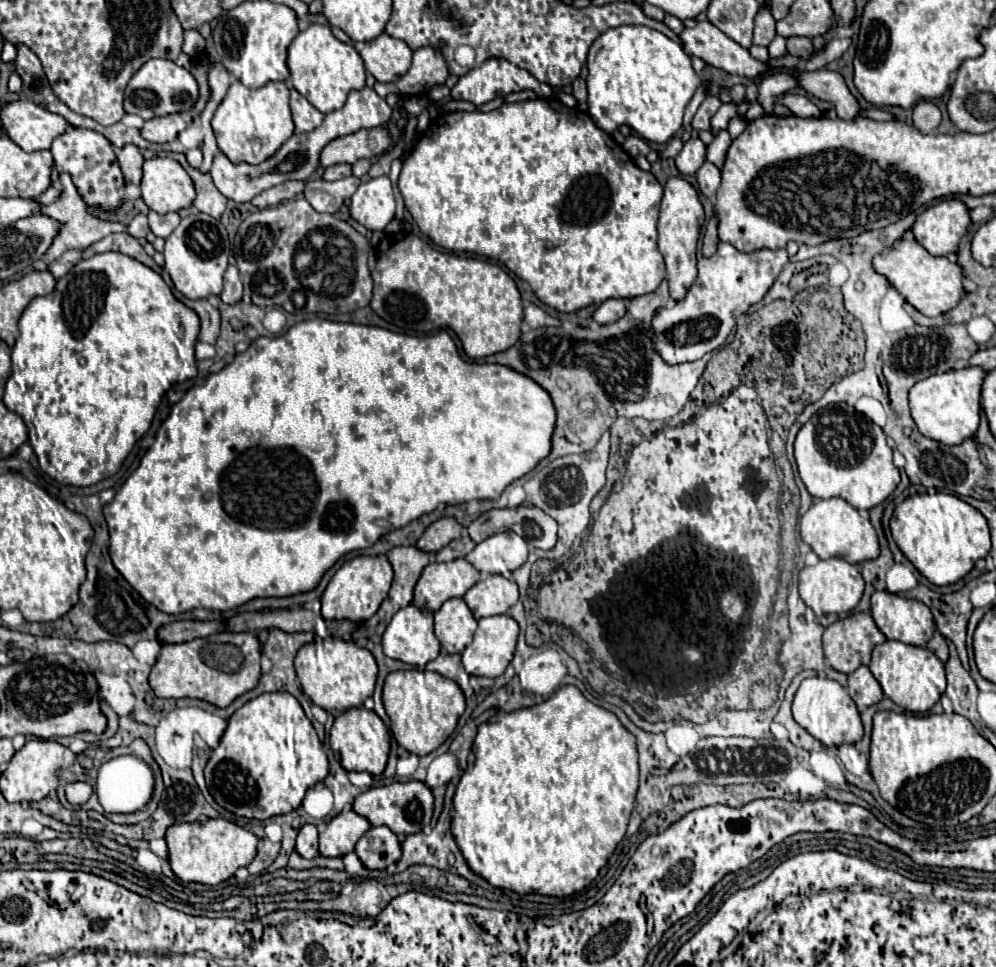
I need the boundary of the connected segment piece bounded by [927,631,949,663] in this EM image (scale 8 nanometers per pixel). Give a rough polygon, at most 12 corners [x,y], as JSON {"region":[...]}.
{"region":[[937,631],[927,649],[943,663],[949,659],[945,637]]}

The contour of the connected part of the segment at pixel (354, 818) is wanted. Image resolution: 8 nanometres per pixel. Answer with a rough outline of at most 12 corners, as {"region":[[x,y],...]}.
{"region":[[341,811],[319,833],[323,857],[351,853],[371,823]]}

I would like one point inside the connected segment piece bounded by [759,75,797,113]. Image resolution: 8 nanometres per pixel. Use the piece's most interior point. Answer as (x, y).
(770, 88)

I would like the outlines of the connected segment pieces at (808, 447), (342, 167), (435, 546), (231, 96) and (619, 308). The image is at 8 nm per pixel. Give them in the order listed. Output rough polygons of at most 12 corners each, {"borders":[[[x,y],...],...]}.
{"borders":[[[847,403],[799,429],[813,497],[855,509],[899,485],[883,429]],[[337,163],[325,169],[323,179],[349,177],[351,165]],[[441,517],[425,529],[417,547],[435,553],[461,537],[455,517]],[[233,81],[211,119],[231,163],[293,135],[287,85]],[[607,299],[597,307],[597,323],[619,321],[627,307],[623,299]]]}

